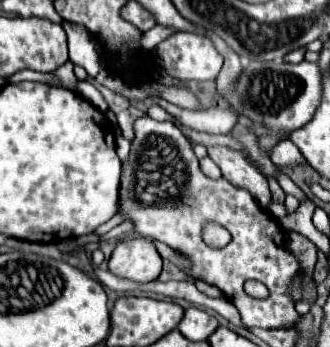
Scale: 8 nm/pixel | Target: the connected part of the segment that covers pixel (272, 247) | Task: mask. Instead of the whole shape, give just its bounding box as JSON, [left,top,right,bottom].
[118,117,300,329]

